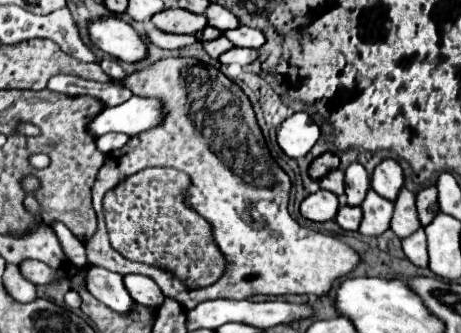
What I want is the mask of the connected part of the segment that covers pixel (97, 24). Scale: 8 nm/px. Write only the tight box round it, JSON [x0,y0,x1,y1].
[88,17,146,61]

